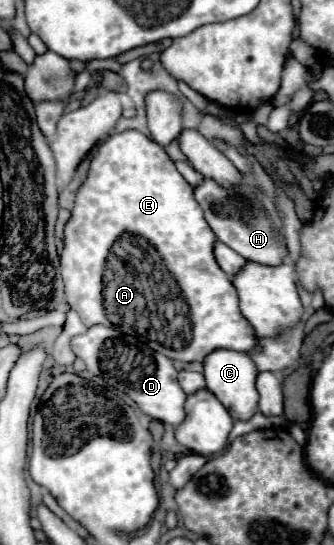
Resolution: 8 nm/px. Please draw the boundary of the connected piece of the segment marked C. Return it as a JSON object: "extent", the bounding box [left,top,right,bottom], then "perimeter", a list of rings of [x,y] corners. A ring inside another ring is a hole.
{"extent":[205,349,257,421],"perimeter":[[[217,349],[211,355],[207,355],[205,363],[205,381],[207,389],[225,405],[229,415],[237,421],[247,421],[255,415],[257,411],[257,389],[255,389],[255,377],[257,377],[257,367],[253,359],[247,353],[239,351],[229,351],[229,349]]]}

